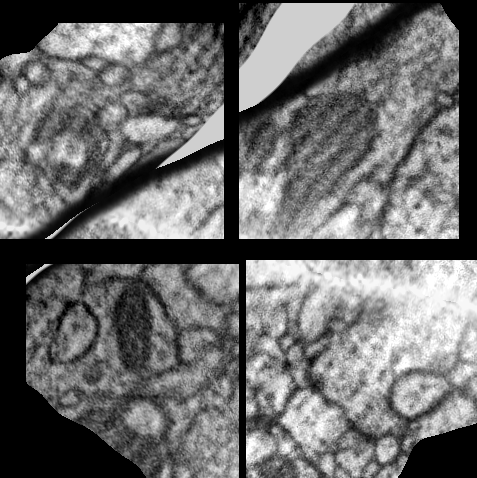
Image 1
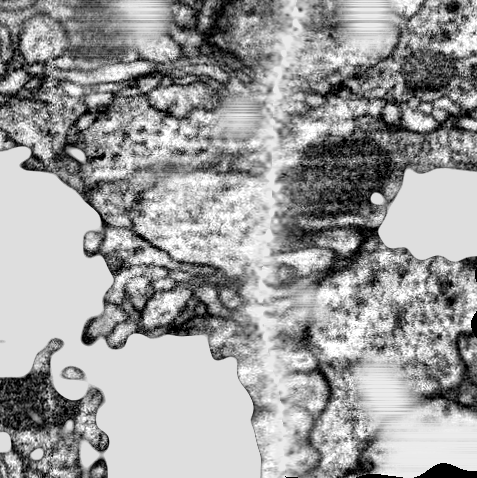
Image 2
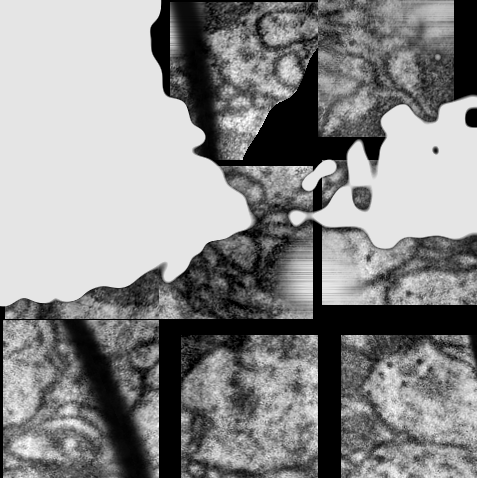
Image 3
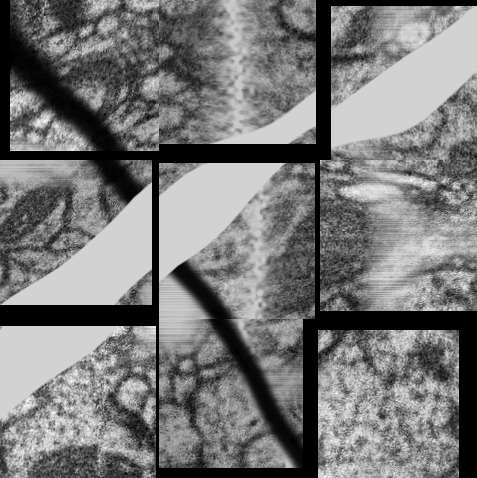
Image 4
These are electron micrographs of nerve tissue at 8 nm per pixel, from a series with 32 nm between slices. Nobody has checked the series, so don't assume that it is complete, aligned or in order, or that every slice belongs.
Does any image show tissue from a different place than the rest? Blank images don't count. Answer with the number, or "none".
none

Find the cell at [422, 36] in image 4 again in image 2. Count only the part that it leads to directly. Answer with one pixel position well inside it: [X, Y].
[406, 0]

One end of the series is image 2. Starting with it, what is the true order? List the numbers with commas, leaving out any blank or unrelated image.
2, 3, 4, 1

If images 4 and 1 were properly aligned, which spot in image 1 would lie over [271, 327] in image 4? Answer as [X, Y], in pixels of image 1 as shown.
[330, 226]

